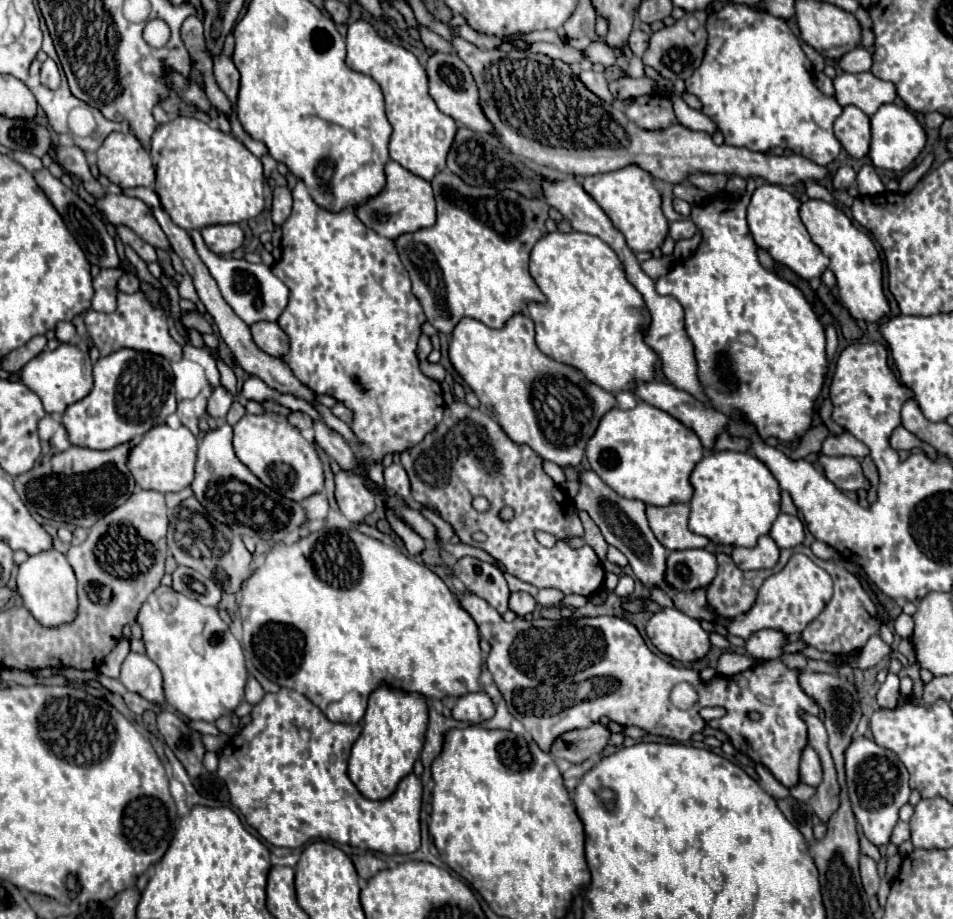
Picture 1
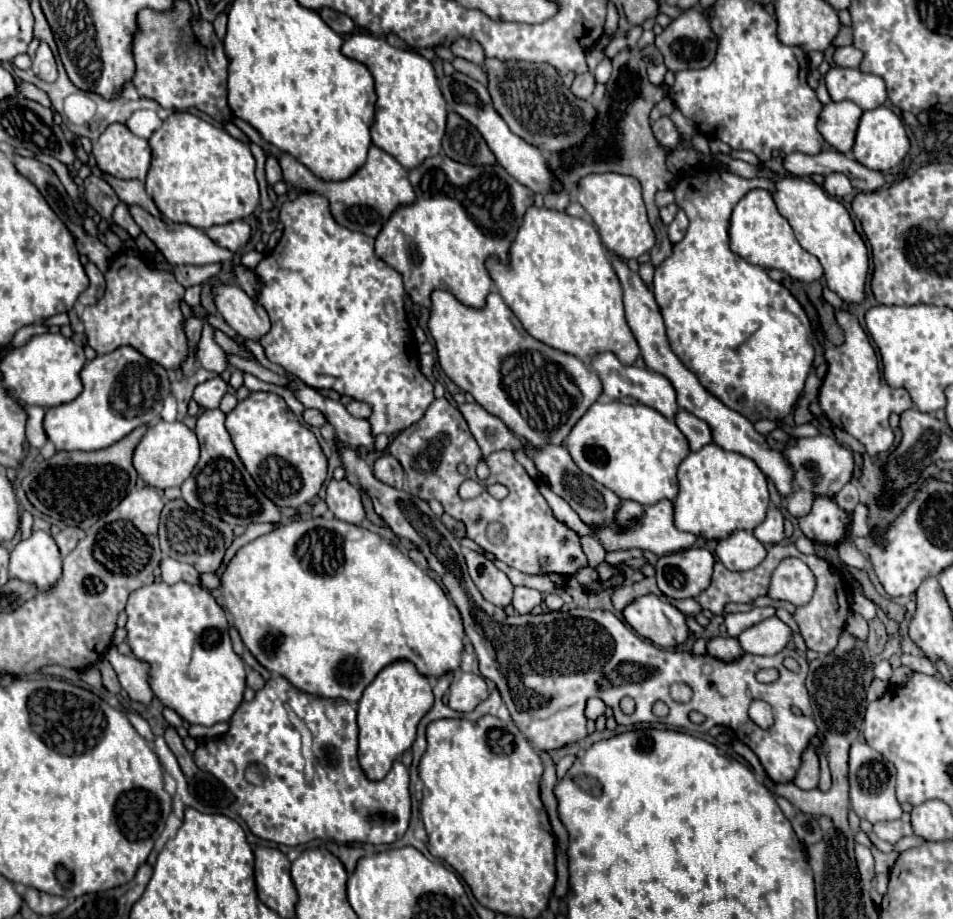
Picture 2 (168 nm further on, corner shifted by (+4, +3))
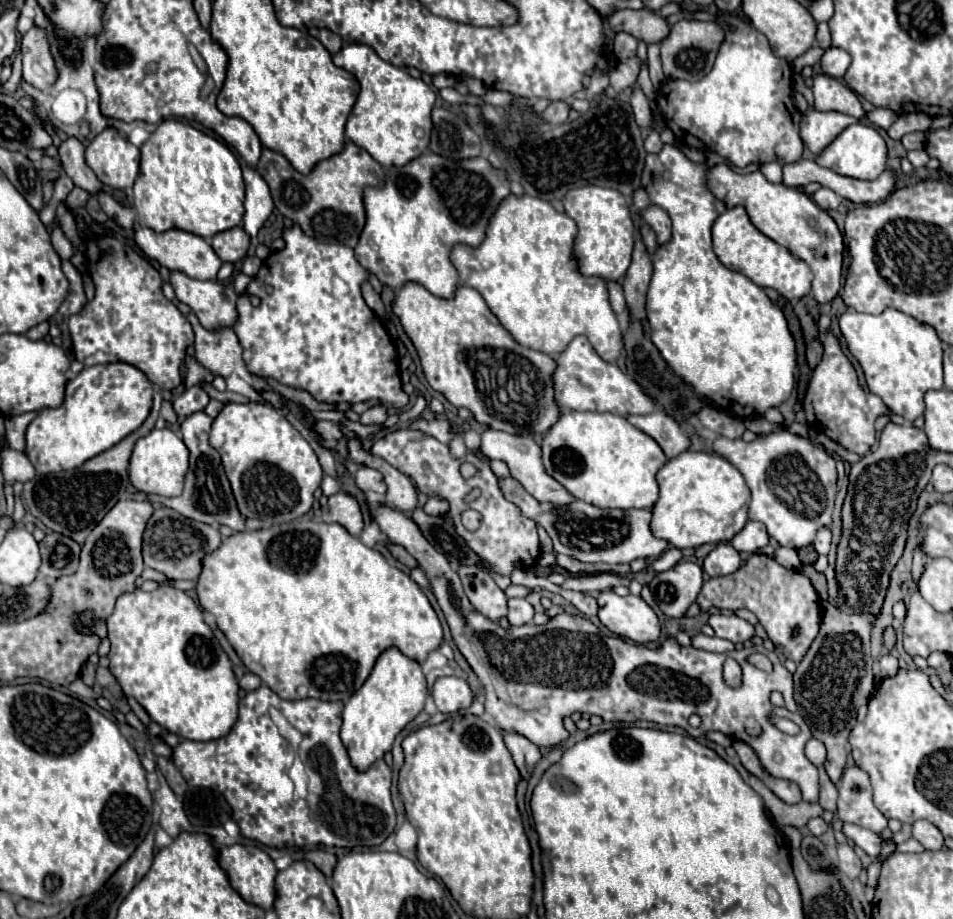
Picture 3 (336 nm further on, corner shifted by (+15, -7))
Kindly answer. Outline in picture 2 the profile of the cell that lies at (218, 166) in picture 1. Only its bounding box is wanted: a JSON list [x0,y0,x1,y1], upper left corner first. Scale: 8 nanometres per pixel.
[146,113,258,229]

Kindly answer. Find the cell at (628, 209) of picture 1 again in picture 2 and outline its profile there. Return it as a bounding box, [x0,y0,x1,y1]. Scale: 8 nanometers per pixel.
[578,173,656,259]

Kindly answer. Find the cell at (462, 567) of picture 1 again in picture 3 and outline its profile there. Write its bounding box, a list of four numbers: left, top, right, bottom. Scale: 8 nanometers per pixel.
[459,567,507,621]

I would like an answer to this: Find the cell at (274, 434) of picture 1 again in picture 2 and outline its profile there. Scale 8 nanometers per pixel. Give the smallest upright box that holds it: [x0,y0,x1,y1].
[226,391,326,507]

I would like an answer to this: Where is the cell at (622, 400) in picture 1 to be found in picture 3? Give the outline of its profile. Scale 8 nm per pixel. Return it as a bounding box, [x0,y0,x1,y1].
[627,409,689,459]

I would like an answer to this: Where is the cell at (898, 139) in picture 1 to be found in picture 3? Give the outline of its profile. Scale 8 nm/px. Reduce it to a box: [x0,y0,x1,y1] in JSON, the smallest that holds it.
[815,123,887,179]

